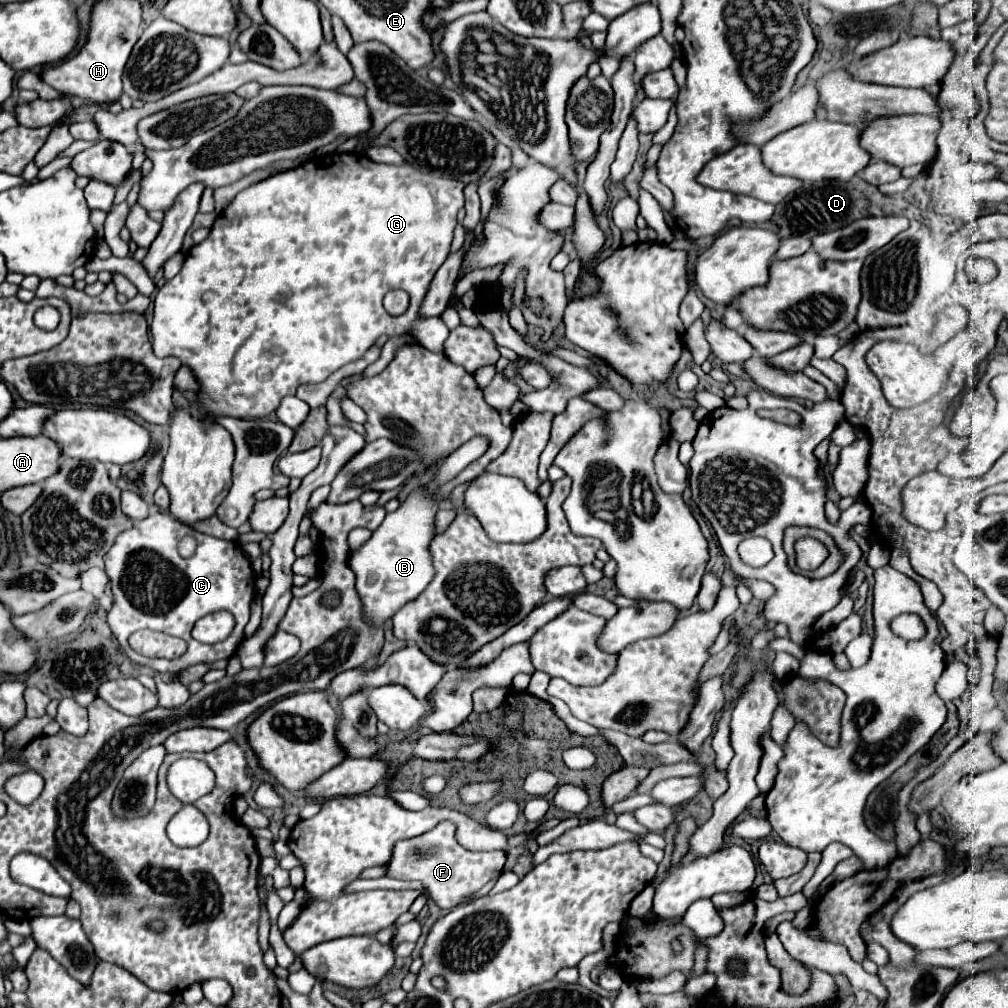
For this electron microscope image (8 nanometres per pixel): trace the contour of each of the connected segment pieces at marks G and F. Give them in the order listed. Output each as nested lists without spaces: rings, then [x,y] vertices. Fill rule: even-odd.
[[[331,154],[321,156],[315,160],[305,162],[299,168],[291,168],[285,172],[279,172],[275,176],[269,176],[243,192],[239,192],[233,202],[217,216],[215,224],[209,230],[209,236],[193,246],[185,258],[185,264],[181,272],[165,282],[157,296],[155,296],[155,316],[151,322],[151,342],[153,352],[157,358],[179,358],[183,366],[191,368],[199,382],[199,410],[209,412],[213,416],[231,416],[231,418],[267,418],[271,412],[279,408],[279,402],[295,394],[295,390],[301,384],[317,384],[323,382],[329,374],[333,374],[337,368],[355,362],[361,358],[379,336],[403,336],[409,334],[427,350],[443,352],[443,344],[447,340],[449,328],[443,324],[441,318],[419,318],[419,306],[427,294],[427,286],[431,284],[431,278],[435,276],[435,270],[445,262],[449,254],[449,246],[453,240],[453,230],[457,226],[457,212],[463,206],[463,182],[455,178],[439,178],[433,174],[423,174],[419,168],[403,162],[399,166],[389,164],[377,164],[369,160],[363,154]],[[401,288],[409,292],[411,304],[405,314],[401,316],[389,316],[383,308],[383,296],[389,290]]]
[[[439,822],[439,826],[435,826],[427,834],[397,842],[391,860],[387,862],[385,876],[397,880],[419,880],[423,884],[425,894],[439,908],[451,910],[457,904],[461,904],[469,894],[485,886],[489,880],[497,878],[503,872],[503,864],[505,864],[503,850],[471,852],[457,842],[453,822]]]

